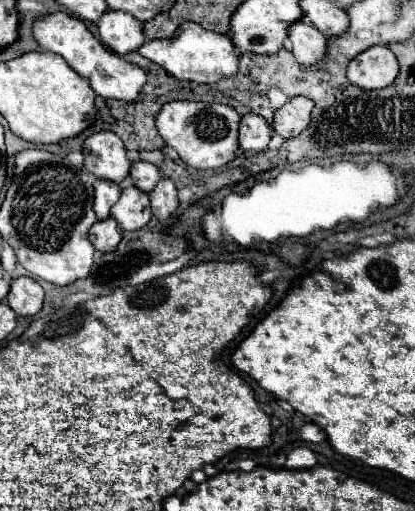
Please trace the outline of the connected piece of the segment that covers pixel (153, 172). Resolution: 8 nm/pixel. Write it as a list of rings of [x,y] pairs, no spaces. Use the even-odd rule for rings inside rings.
[[[146,161],[132,163],[130,177],[132,177],[132,183],[144,193],[150,193],[156,187],[156,183],[162,179],[158,167],[152,163],[146,163]]]

